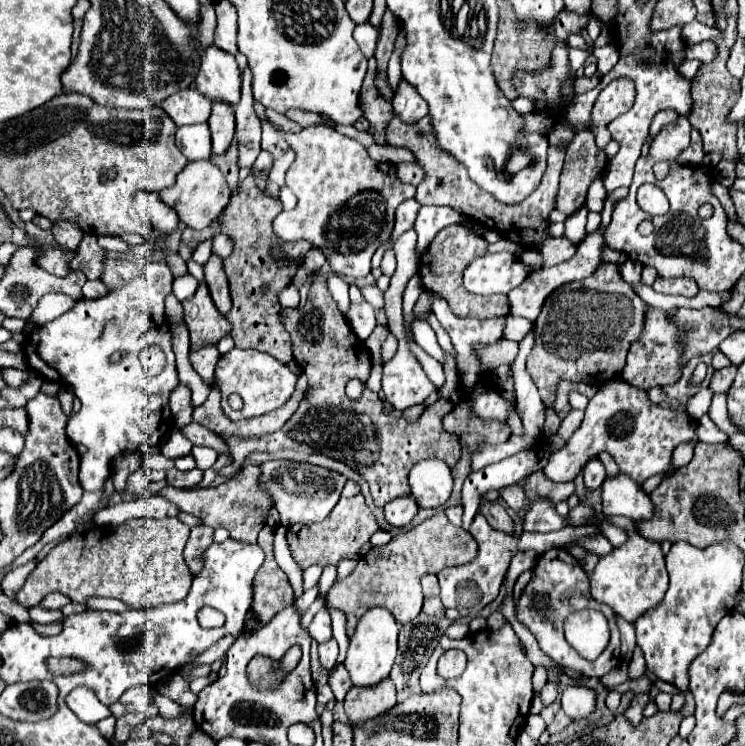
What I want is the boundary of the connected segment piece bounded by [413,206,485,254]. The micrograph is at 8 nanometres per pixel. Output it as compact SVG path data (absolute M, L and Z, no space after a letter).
M421 206L419 214L417 214L417 220L415 220L415 226L413 226L413 230L419 236L419 240L417 240L417 254L423 254L423 250L431 244L431 240L435 238L435 234L441 228L445 228L449 224L462 222L471 222L479 230L485 230L485 228L481 228L481 224L477 222L476 225L474 220L459 214L457 210L453 210L449 206Z

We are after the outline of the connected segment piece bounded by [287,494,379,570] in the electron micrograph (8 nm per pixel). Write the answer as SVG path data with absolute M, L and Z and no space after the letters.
M357 494L353 498L341 498L337 506L331 510L331 514L319 522L319 524L293 524L287 530L287 542L291 548L293 558L297 564L305 570L311 564L337 564L341 558L359 558L359 548L369 542L373 532L379 528L375 516L371 514L369 506L365 504L363 494Z

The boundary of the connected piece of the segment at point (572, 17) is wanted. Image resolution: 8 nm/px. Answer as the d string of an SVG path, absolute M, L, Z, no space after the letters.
M563 10L557 16L557 22L553 22L553 38L561 38L563 42L567 42L567 36L569 34L579 34L587 26L589 18L591 18L591 14L577 16L569 10Z

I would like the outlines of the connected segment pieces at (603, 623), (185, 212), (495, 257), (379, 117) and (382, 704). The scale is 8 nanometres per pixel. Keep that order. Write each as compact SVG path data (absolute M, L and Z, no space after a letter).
M593 609L570 614L564 622L564 634L567 642L585 660L595 660L605 650L610 639L606 617Z
M197 160L197 162L189 162L185 166L185 170L181 170L177 174L177 180L171 188L165 188L159 192L161 202L167 202L167 206L171 206L173 210L177 210L179 222L193 228L193 230L203 230L207 228L215 216L227 206L229 202L229 186L225 182L225 176L221 174L221 170L209 162L209 160Z
M497 252L475 258L465 268L463 282L465 288L475 294L507 294L517 288L527 274L529 272L515 254Z
M369 58L369 68L361 88L361 108L363 118L367 118L375 126L377 144L389 144L385 138L385 130L389 126L389 120L393 120L393 108L385 98L381 98L375 88L375 66L375 58Z
M385 678L385 682L379 682L369 690L351 688L345 698L345 712L351 722L357 722L357 720L369 720L381 716L389 712L395 704L397 704L395 686L391 678Z

